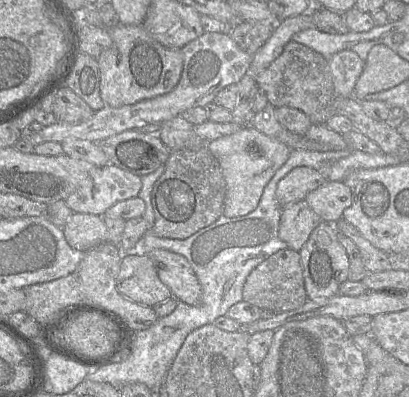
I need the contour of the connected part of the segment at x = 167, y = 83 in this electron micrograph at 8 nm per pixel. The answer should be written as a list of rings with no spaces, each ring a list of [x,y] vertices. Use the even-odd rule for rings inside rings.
[[[122,25],[109,29],[112,44],[96,58],[100,73],[100,96],[104,104],[121,107],[172,91],[183,70],[181,49],[171,49],[154,40],[142,25]]]

